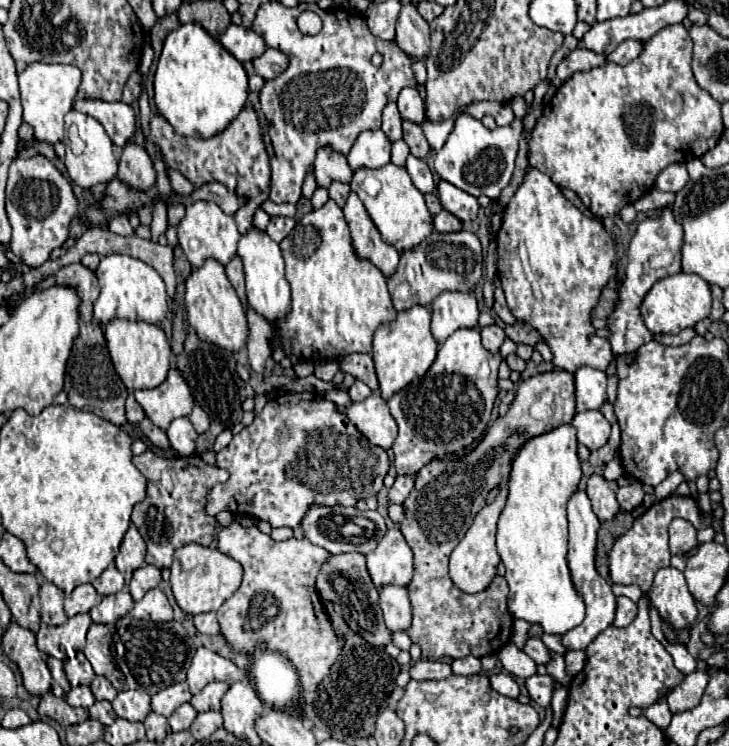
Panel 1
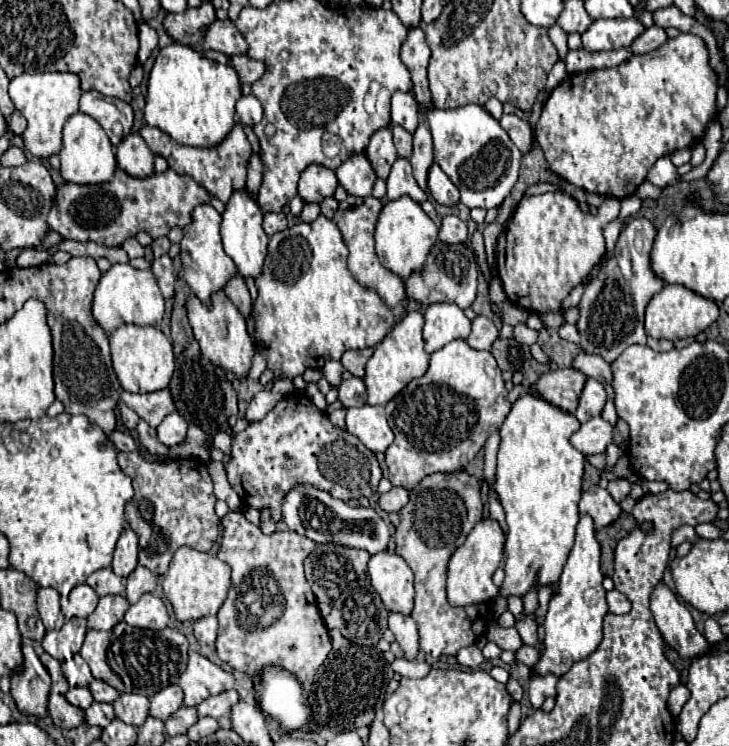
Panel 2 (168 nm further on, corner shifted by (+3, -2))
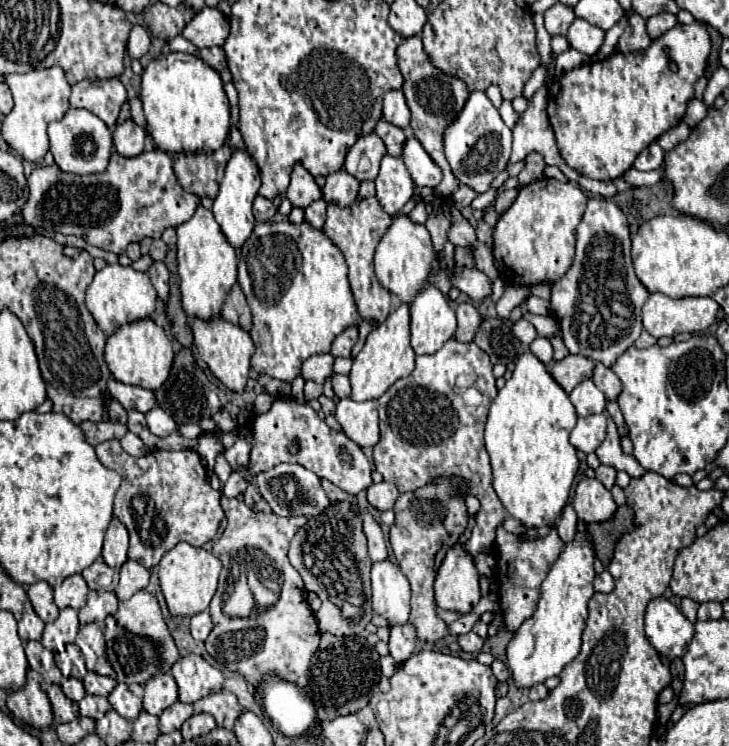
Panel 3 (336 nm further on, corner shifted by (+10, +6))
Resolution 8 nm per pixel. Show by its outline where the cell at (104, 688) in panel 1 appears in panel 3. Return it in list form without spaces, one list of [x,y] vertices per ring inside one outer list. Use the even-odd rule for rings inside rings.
[[[88,673],[82,681],[84,681],[84,687],[86,687],[86,693],[102,695],[102,697],[106,697],[116,687],[116,681],[112,677],[98,675],[98,673]]]

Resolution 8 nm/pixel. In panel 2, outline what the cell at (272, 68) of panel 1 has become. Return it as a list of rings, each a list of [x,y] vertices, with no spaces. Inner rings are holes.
[[[247,55],[231,57],[231,65],[237,69],[241,83],[255,83],[265,73],[265,63],[251,59]]]

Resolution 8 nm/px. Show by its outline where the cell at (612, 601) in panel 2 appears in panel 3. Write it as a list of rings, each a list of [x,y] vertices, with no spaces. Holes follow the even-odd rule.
[[[604,569],[602,573],[596,575],[596,579],[594,579],[594,589],[600,591],[600,593],[610,593],[610,591],[614,589],[614,579],[612,579],[612,575],[608,573],[608,569]]]

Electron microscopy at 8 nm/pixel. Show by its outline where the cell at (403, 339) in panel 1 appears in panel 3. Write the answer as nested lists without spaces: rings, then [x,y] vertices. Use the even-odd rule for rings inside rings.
[[[402,303],[396,311],[388,315],[384,323],[370,331],[362,351],[356,355],[352,369],[348,373],[352,385],[350,399],[368,401],[382,397],[390,385],[394,385],[402,377],[408,377],[414,371],[414,357],[416,355],[410,349],[410,307]]]

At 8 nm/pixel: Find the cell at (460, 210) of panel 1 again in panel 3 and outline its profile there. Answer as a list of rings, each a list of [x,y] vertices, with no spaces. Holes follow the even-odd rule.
[[[408,135],[408,139],[404,141],[404,149],[400,157],[418,187],[434,189],[442,181],[442,171],[438,169],[438,165],[434,165],[434,161],[422,149],[420,141],[414,135]]]

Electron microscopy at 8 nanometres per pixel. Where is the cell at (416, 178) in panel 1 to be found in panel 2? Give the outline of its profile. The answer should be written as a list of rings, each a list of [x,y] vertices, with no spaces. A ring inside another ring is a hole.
[[[399,157],[393,163],[391,173],[387,177],[387,199],[401,197],[401,195],[409,195],[417,203],[423,203],[427,199],[427,193],[417,185],[417,181],[413,177],[411,163],[403,157]]]

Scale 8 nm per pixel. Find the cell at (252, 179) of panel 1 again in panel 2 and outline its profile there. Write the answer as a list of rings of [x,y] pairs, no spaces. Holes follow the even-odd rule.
[[[237,123],[233,127],[233,131],[215,147],[211,149],[201,149],[201,147],[187,147],[187,145],[179,145],[177,141],[173,141],[167,133],[163,133],[157,127],[145,125],[141,129],[141,137],[145,139],[145,143],[151,147],[151,151],[155,155],[161,155],[167,159],[169,167],[179,173],[179,175],[191,175],[201,187],[205,187],[213,197],[221,199],[223,203],[229,203],[231,195],[235,191],[243,191],[245,189],[245,181],[247,181],[247,167],[251,161],[251,145],[247,141],[247,135],[243,131],[243,125]]]

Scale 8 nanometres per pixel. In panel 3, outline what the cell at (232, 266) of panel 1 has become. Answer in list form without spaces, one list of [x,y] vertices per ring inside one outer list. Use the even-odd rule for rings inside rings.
[[[238,283],[232,287],[230,295],[226,297],[224,309],[222,309],[222,317],[226,321],[230,321],[232,325],[238,325],[246,331],[250,331],[252,327],[252,317],[250,317],[250,307],[246,305],[246,297],[242,293],[242,289],[238,289]]]

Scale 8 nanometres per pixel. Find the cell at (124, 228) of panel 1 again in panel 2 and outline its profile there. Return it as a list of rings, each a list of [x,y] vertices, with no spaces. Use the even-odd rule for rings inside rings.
[[[135,237],[125,239],[121,247],[129,253],[129,257],[143,257],[143,247],[137,243],[137,239],[135,239]]]

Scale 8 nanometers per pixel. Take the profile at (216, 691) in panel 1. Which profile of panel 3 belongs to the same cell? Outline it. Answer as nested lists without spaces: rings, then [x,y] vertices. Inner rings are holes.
[[[220,691],[220,693],[212,693],[200,701],[194,703],[194,713],[210,713],[218,727],[224,729],[232,729],[234,723],[238,721],[238,717],[242,715],[242,707],[236,701],[236,695]]]

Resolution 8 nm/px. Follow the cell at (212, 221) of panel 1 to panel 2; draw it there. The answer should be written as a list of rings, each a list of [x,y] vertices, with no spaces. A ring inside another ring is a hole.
[[[197,205],[191,223],[183,227],[183,239],[181,239],[181,261],[183,261],[183,277],[191,291],[205,303],[209,303],[209,295],[213,291],[219,291],[225,287],[225,281],[233,273],[237,273],[237,267],[233,265],[233,259],[223,251],[221,245],[221,215],[211,205]]]

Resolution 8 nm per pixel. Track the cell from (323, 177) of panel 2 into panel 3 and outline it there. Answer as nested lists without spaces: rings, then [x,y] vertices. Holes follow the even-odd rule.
[[[296,165],[292,175],[290,175],[290,185],[286,191],[286,199],[292,203],[292,207],[306,209],[312,201],[320,199],[320,187],[316,185],[314,177],[306,173],[302,165]]]

